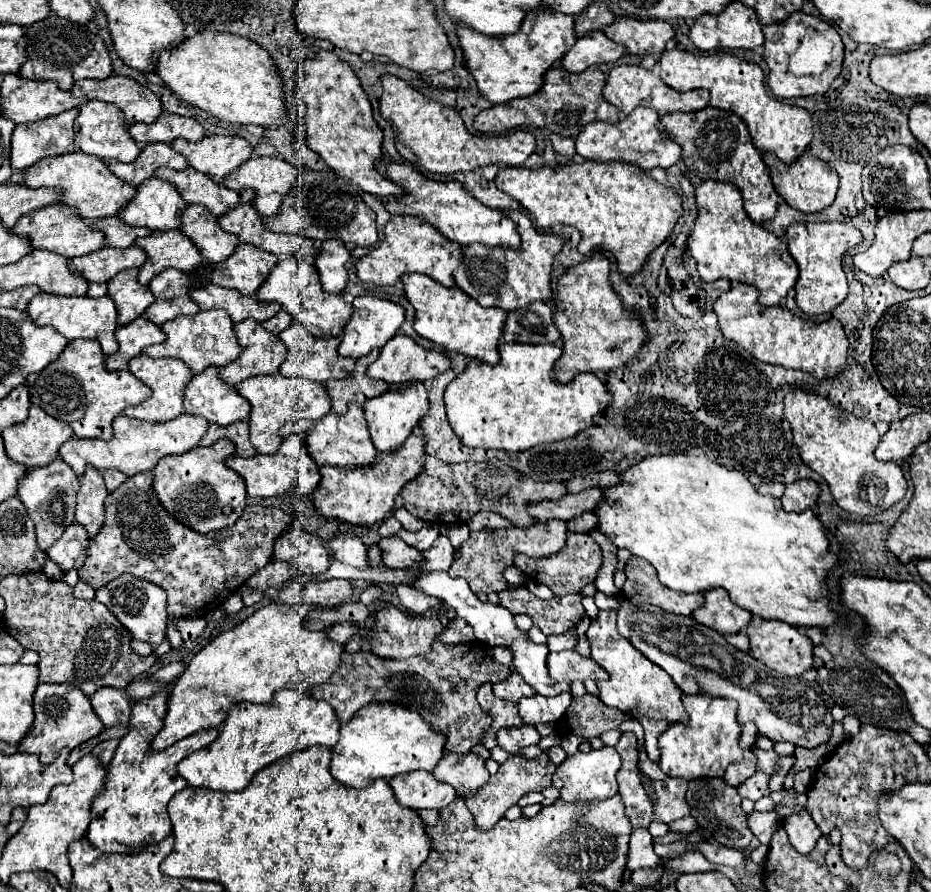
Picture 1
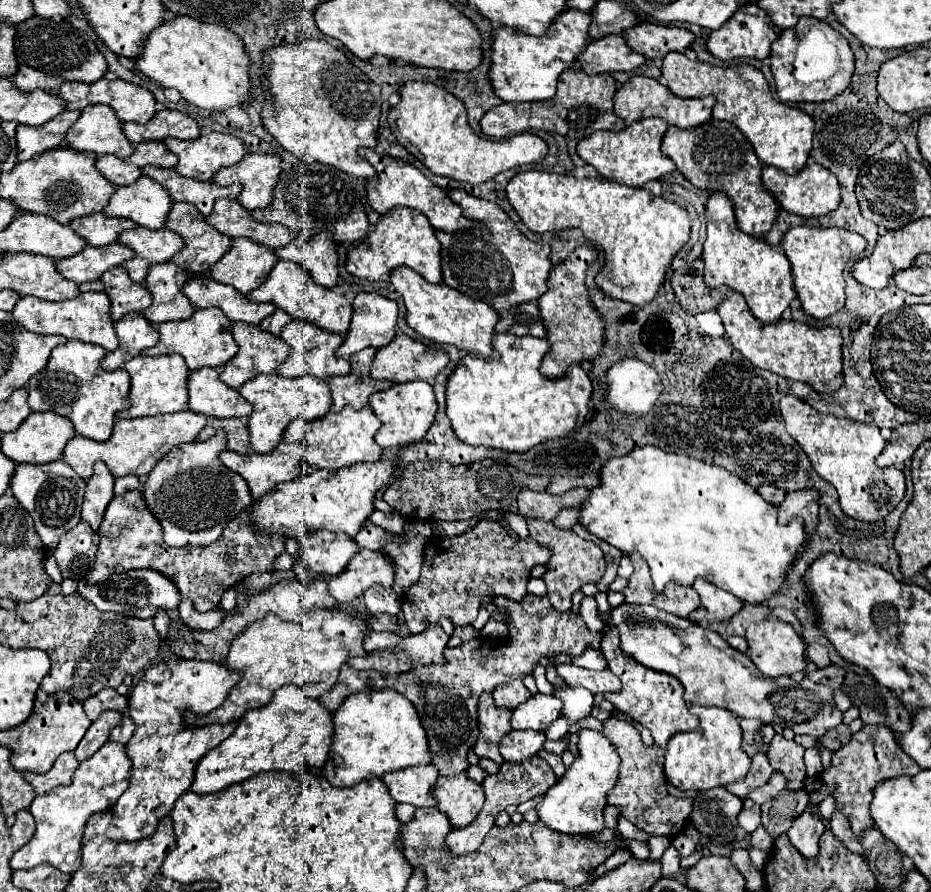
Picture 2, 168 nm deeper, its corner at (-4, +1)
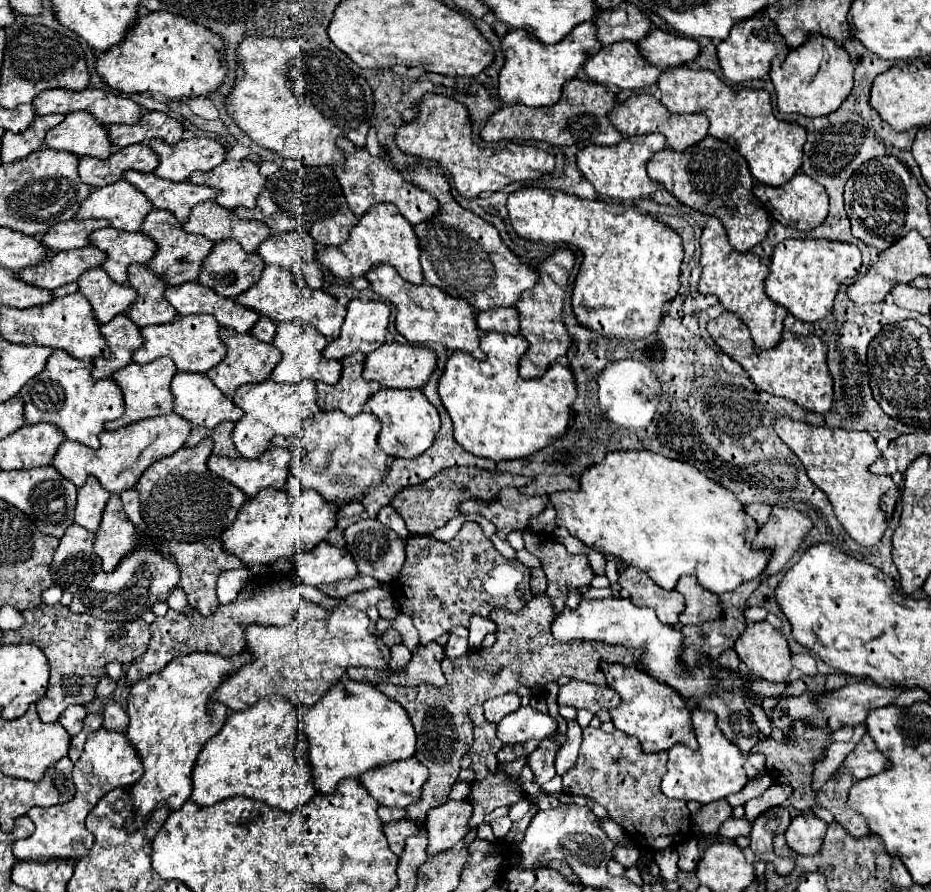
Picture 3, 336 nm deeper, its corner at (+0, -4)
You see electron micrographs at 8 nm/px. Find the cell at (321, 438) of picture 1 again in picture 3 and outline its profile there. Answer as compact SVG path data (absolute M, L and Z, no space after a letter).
M340 410L320 412L306 422L304 428L304 452L290 464L290 474L304 486L312 488L324 498L338 500L342 504L358 500L366 494L374 482L386 476L386 454L378 450L376 438L380 432L380 422L370 412L360 412L350 418Z

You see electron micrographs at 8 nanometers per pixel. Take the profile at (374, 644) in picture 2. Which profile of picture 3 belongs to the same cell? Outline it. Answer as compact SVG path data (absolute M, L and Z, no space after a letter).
M396 644L390 648L390 662L388 662L388 668L390 670L400 670L406 666L406 662L410 660L412 652L408 652L408 648L404 644Z

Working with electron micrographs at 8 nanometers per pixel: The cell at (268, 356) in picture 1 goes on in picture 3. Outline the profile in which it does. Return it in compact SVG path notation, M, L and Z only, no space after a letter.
M220 328L220 340L226 344L228 348L228 354L226 358L214 366L210 372L206 372L206 376L218 386L218 390L232 398L236 388L240 388L242 384L254 384L254 382L264 382L266 378L270 378L274 366L280 362L282 354L280 350L274 346L274 344L266 344L266 342L260 342L258 338L254 338L252 334L238 334L236 330L230 330L230 328Z

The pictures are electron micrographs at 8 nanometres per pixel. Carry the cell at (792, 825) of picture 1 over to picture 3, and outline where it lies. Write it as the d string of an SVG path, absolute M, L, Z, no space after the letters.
M800 814L792 818L792 824L784 836L794 852L802 856L816 856L824 844L824 834L826 822L822 822L814 814Z

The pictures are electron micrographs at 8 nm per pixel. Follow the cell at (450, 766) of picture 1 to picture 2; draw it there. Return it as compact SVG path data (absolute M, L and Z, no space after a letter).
M466 773L452 775L450 779L438 777L434 789L436 807L448 815L452 829L462 829L470 825L484 805L482 785L468 779Z

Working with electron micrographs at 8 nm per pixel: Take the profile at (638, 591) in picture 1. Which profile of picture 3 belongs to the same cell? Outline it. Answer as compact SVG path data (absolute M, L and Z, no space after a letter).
M634 566L620 572L618 584L630 592L634 606L652 608L664 624L678 624L678 616L686 608L684 596L678 590L662 590L648 574Z

